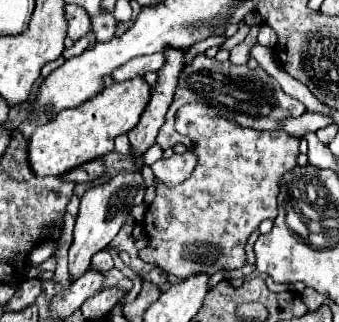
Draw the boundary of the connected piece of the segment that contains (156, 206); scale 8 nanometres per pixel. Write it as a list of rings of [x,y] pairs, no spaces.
[[[187,104],[177,110],[175,130],[193,138],[193,150],[199,150],[199,166],[195,166],[191,178],[175,188],[167,188],[157,182],[157,196],[143,218],[143,230],[149,238],[149,246],[139,250],[139,258],[181,280],[197,274],[213,276],[219,270],[237,270],[245,264],[245,244],[251,232],[255,232],[263,220],[275,218],[277,214],[279,178],[287,170],[295,168],[299,140],[287,138],[287,134],[279,134],[279,130],[255,132],[251,128],[241,128],[239,124],[219,116],[209,106],[199,104]]]

